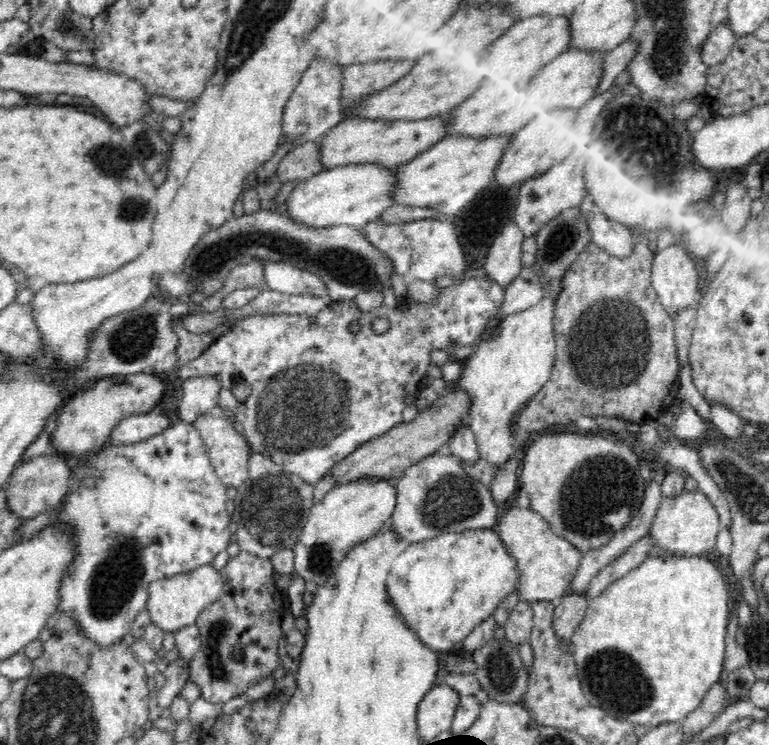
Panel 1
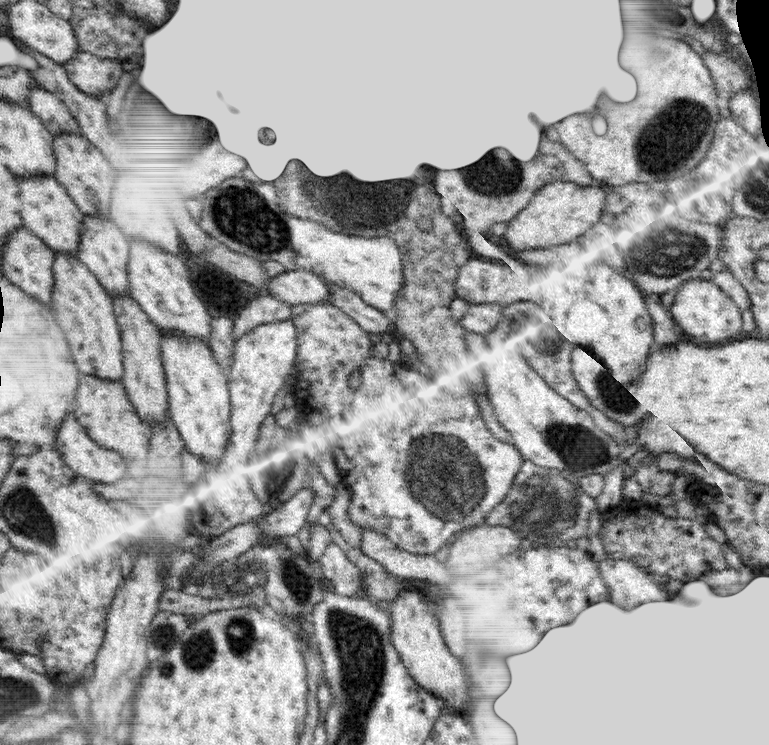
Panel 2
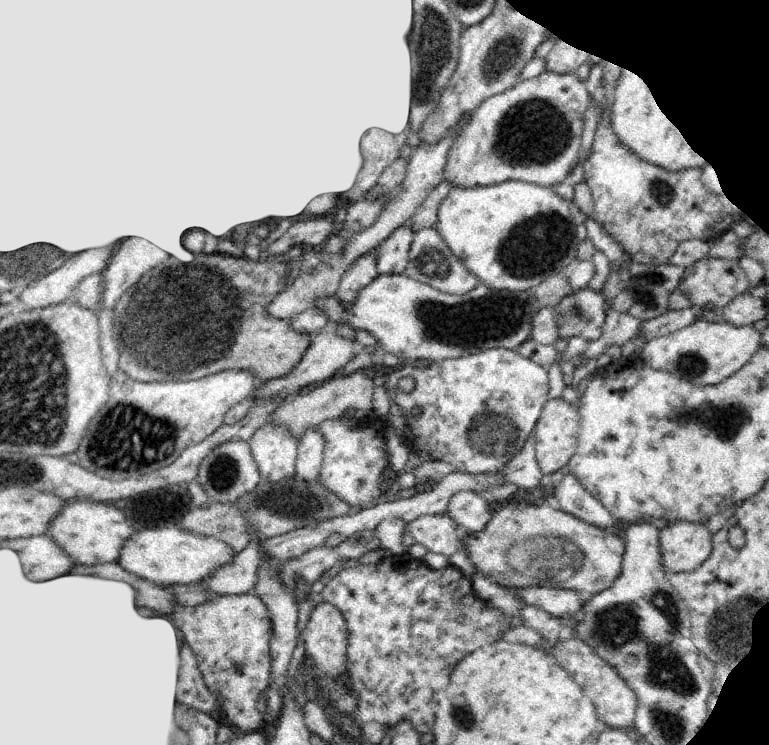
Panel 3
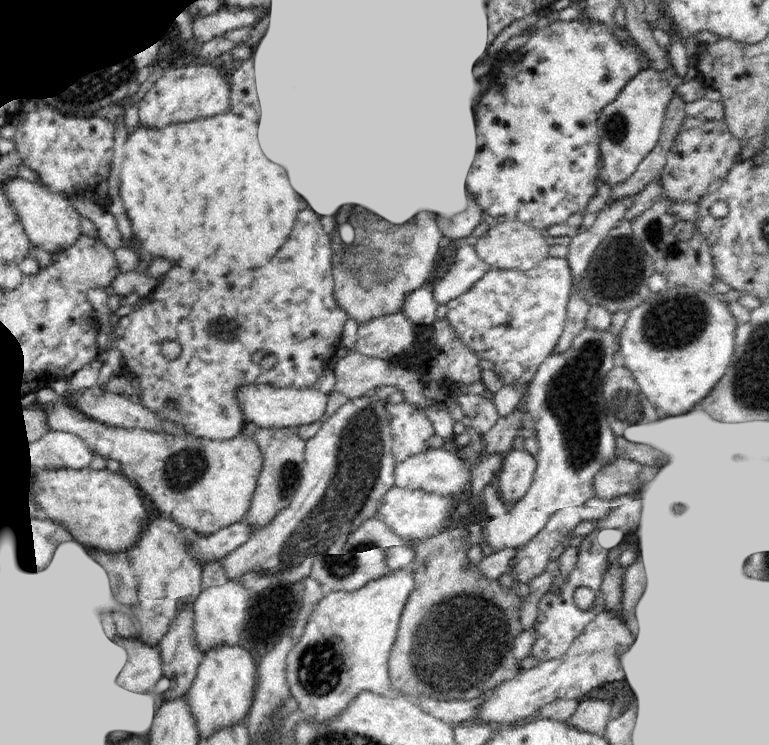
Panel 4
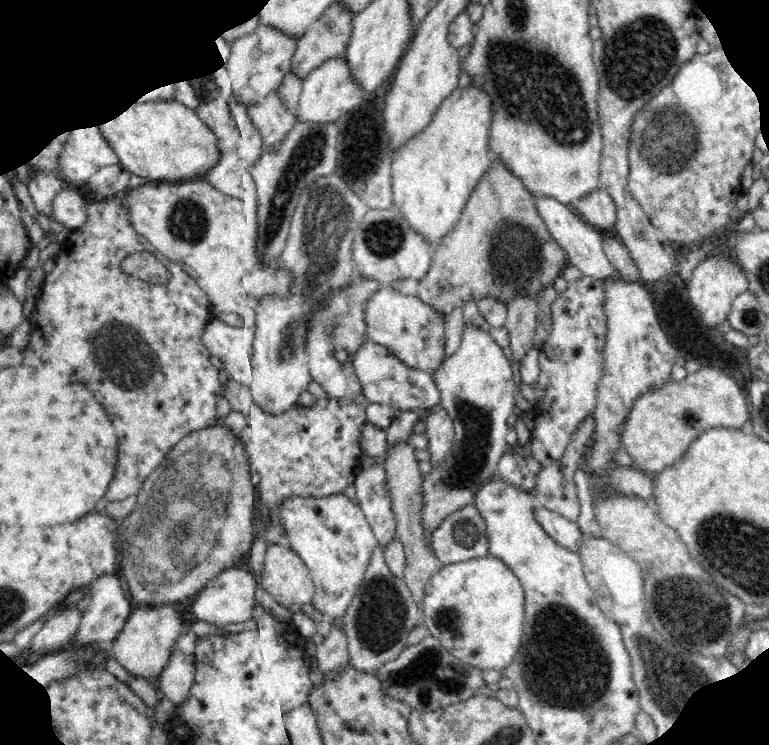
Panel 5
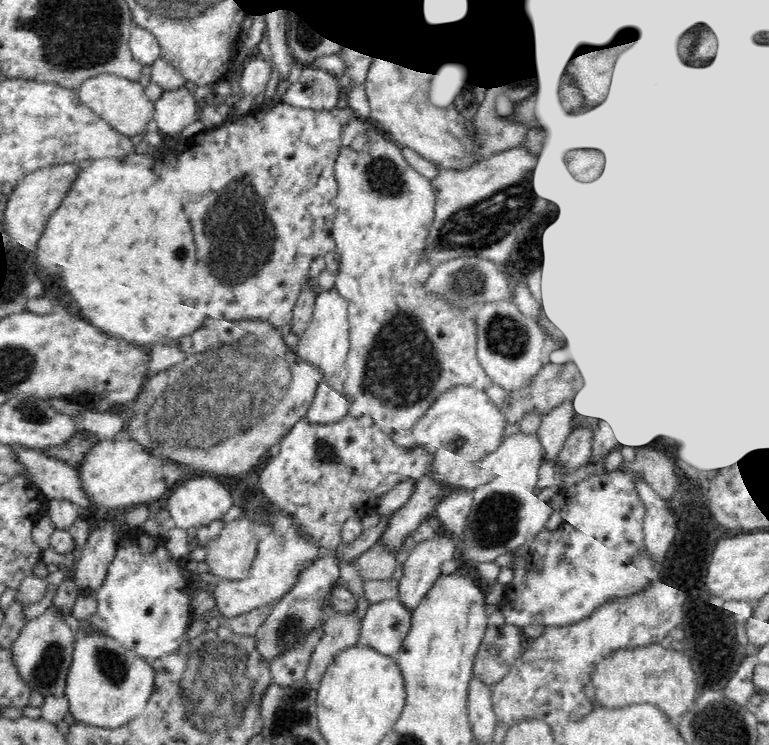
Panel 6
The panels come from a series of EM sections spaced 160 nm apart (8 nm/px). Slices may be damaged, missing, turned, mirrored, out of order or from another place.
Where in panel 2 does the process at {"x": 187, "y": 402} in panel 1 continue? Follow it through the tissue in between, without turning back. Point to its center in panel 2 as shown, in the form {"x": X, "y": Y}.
{"x": 401, "y": 566}

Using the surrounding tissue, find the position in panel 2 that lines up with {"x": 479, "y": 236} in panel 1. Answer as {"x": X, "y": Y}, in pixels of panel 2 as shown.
{"x": 251, "y": 302}

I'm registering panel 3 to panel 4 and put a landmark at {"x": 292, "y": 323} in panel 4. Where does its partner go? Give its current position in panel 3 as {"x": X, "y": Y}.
{"x": 415, "y": 609}

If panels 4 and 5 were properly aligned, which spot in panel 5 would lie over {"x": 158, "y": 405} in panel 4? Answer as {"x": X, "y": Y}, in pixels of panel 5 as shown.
{"x": 123, "y": 254}

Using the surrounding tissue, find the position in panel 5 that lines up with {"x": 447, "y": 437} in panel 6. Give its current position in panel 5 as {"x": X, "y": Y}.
{"x": 409, "y": 353}

